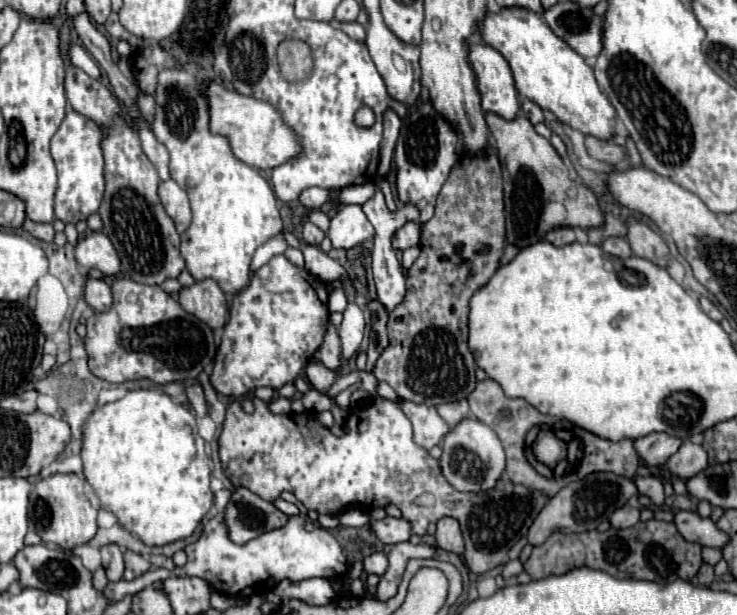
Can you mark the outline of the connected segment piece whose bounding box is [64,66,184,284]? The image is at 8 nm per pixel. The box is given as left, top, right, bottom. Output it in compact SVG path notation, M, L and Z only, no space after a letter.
M66 66L64 92L74 108L82 116L102 124L106 128L106 140L102 140L104 154L104 180L106 190L98 214L104 222L102 232L112 240L114 248L122 260L122 272L130 274L132 280L144 284L162 284L166 278L178 278L184 270L184 260L180 256L180 236L174 228L172 218L160 204L158 198L158 172L154 164L142 152L138 132L122 116L120 100L98 80L90 78L76 66Z

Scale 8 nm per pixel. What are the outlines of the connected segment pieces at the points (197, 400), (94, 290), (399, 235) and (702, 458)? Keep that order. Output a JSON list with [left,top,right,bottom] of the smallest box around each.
[[186,382,208,416],[86,278,112,312],[392,222,422,250],[668,442,708,480]]

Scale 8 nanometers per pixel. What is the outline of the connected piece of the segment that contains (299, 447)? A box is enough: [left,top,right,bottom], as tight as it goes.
[218,396,546,574]

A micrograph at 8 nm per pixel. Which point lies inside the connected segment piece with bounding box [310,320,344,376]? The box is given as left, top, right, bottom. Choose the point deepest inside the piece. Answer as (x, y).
(329, 354)

